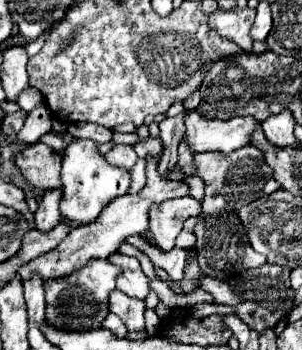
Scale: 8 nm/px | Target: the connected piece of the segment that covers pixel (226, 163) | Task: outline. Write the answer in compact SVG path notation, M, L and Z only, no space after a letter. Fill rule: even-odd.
M241 147L229 155L225 153L195 153L195 165L199 169L199 177L207 183L205 199L203 199L203 213L219 213L219 211L235 211L259 195L269 195L281 185L273 179L273 169L265 163L263 151L259 147ZM217 185L217 187L211 187Z

